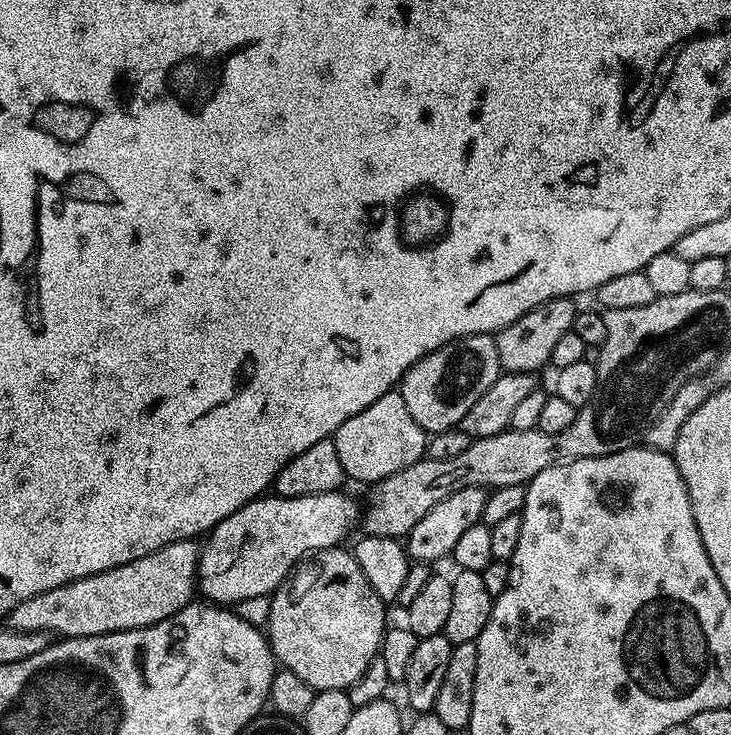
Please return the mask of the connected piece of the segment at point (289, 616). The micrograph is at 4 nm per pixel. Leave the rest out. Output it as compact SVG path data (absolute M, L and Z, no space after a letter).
M344 546L323 548L309 555L270 597L272 605L266 635L277 665L298 674L298 678L302 678L302 682L306 682L306 686L316 692L339 688L347 690L351 684L358 682L358 678L366 674L366 666L370 666L370 662L379 653L386 631L385 601L374 594L374 586L366 582L362 566L358 566L355 555L346 549Z

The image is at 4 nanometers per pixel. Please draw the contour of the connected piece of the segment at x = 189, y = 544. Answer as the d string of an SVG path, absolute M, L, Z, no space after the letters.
M179 540L129 564L78 578L66 586L46 590L46 594L34 594L34 598L26 598L26 602L18 602L18 606L10 610L6 624L19 632L60 632L56 634L64 638L145 628L178 614L178 610L193 603L198 588L196 568L199 565L197 541Z

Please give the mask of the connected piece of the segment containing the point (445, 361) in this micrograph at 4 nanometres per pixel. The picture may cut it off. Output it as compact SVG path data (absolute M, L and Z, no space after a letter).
M474 334L452 340L410 366L400 379L398 391L414 422L418 422L425 433L435 434L459 426L470 406L474 406L474 402L494 386L501 374L495 335Z

